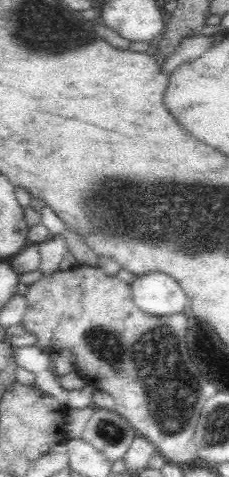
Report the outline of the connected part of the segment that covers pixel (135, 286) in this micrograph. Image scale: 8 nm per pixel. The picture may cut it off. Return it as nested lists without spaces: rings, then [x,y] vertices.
[[[163,273],[139,275],[130,286],[135,305],[149,315],[181,313],[189,301],[177,280]]]

